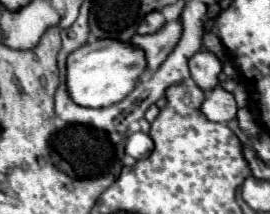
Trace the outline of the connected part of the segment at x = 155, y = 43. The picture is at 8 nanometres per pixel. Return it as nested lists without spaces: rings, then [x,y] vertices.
[[[175,20],[175,22],[167,22],[159,32],[151,36],[139,36],[139,34],[133,36],[131,44],[145,54],[147,60],[145,70],[153,72],[169,56],[169,52],[179,42],[179,38],[181,38],[181,22]]]

